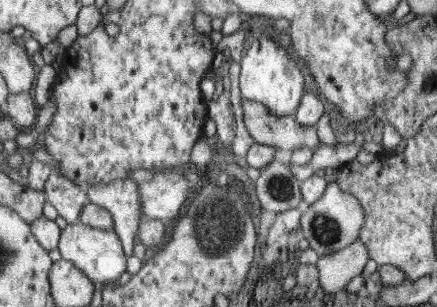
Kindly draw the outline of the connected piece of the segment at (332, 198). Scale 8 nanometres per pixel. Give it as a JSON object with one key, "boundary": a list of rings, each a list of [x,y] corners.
{"boundary":[[[333,180],[317,202],[303,208],[301,228],[303,237],[309,241],[309,247],[321,256],[340,251],[359,239],[365,219],[364,206],[357,196],[346,192]]]}

